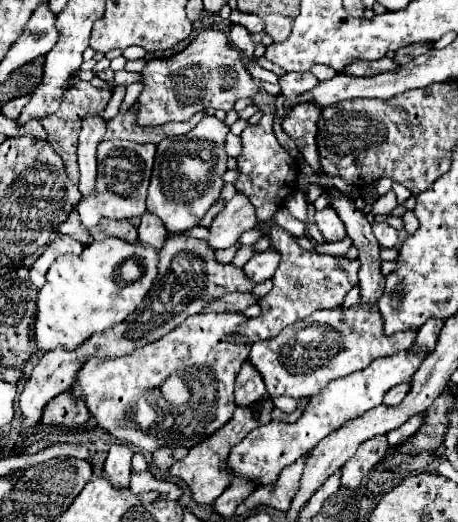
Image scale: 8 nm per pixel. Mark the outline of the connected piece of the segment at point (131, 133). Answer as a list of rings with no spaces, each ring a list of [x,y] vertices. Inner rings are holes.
[[[133,106],[125,114],[117,114],[113,120],[107,122],[107,134],[105,138],[123,138],[131,142],[151,142],[159,144],[165,138],[165,128],[141,128],[135,124]]]

